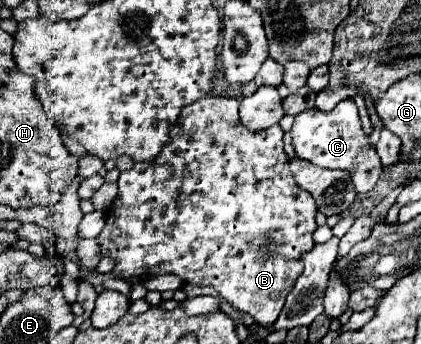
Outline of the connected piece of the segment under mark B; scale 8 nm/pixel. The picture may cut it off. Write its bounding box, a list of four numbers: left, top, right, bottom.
[98,96,316,326]

